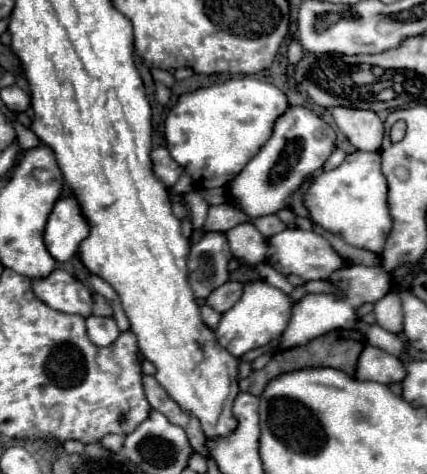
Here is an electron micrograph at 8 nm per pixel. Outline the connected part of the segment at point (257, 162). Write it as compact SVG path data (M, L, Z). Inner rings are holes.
M288 106L288 110L278 116L272 128L270 140L260 146L256 156L244 166L244 170L230 182L230 194L234 206L244 210L248 216L258 218L278 212L282 206L290 204L290 194L316 170L320 170L334 150L336 134L322 118L304 106Z

